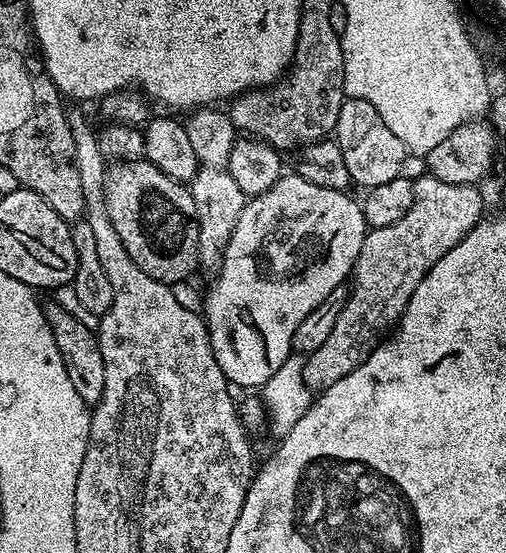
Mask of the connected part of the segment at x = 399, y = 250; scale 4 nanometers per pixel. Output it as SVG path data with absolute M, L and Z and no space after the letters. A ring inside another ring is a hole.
M423 173L414 179L412 209L396 225L367 230L340 317L332 325L328 341L305 356L304 381L310 388L321 393L336 385L340 377L348 377L391 334L404 309L408 309L416 285L483 218L482 195L478 190L474 185L440 181L434 175Z

